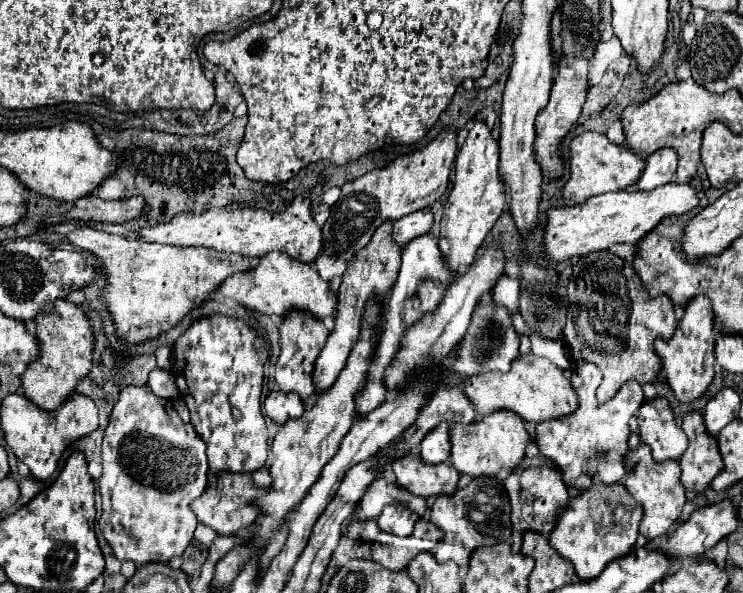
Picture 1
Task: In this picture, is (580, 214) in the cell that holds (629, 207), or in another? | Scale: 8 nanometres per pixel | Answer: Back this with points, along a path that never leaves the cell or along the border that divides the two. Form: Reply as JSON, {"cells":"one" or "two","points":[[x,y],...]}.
{"cells":"one","points":[[605,209]]}

